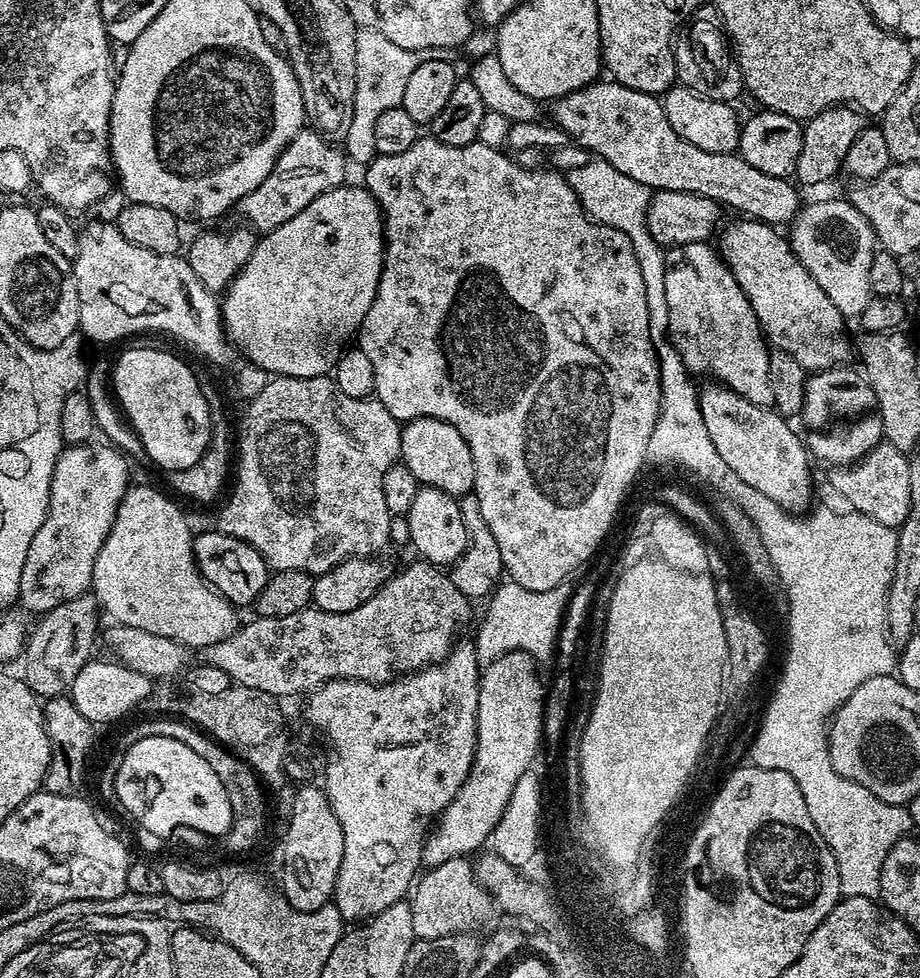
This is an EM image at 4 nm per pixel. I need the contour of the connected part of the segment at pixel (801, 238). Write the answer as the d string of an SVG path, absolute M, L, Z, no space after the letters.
M847 199L805 203L790 225L792 252L810 270L814 282L826 290L826 298L838 306L845 318L859 317L874 293L870 282L870 262L878 251L878 241L870 222Z

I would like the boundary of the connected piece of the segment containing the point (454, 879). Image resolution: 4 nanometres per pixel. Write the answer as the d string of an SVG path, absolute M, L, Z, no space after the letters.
M462 856L442 862L437 868L427 869L415 881L410 892L410 903L414 914L414 934L418 940L480 930L476 928L482 927L491 918L492 910L494 912L491 892L480 884L473 861Z

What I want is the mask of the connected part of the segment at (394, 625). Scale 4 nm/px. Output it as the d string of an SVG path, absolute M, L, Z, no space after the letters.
M416 558L413 559L413 561L413 564L406 565L397 576L396 573L389 575L380 589L378 589L369 600L362 602L362 606L358 606L358 610L350 610L346 614L334 614L333 612L327 612L315 606L309 606L298 610L298 614L286 614L286 618L256 616L252 618L249 624L241 623L236 631L230 634L230 638L222 638L222 642L214 642L205 648L195 649L195 659L201 664L218 666L218 670L226 670L226 674L232 679L233 685L242 688L253 688L254 690L264 693L264 695L269 698L300 695L303 697L305 694L315 692L316 689L321 688L323 684L331 680L365 680L367 684L386 684L389 680L397 679L401 674L411 674L419 672L422 668L439 665L445 657L448 656L449 652L452 651L452 646L458 638L456 634L469 620L470 607L472 607L472 604L468 597L454 586L451 577L437 567L437 565L429 564L428 561L423 558Z

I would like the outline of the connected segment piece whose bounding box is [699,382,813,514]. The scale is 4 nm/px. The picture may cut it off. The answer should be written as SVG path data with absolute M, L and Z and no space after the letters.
M708 382L705 388L699 389L699 393L702 422L706 422L706 430L710 433L710 442L714 442L714 450L718 450L718 458L722 458L722 462L726 462L726 466L746 482L746 486L754 486L758 494L766 494L770 502L778 502L778 506L793 514L807 511L812 500L813 461L802 436L800 440L799 434L788 425L791 423L771 407L750 402L719 382Z

